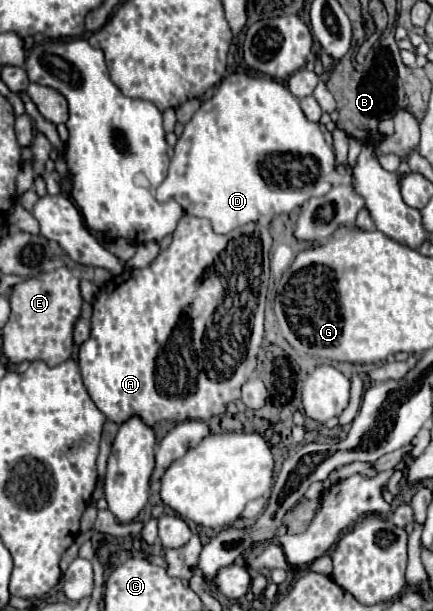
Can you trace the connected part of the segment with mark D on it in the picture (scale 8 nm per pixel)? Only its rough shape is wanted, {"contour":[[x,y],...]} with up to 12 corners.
{"contour":[[228,74],[158,200],[228,234],[330,190],[316,122]]}

